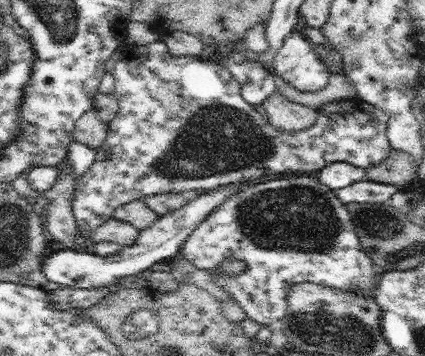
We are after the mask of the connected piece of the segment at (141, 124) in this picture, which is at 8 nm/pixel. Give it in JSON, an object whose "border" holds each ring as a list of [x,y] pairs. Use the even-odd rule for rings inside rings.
{"border":[[[159,39],[155,43],[149,45],[129,47],[123,51],[123,57],[117,61],[115,68],[112,71],[114,75],[114,98],[119,102],[118,114],[108,122],[107,139],[96,149],[96,160],[93,161],[89,170],[87,170],[79,179],[76,179],[74,188],[74,199],[72,201],[72,212],[76,217],[76,224],[80,231],[86,233],[90,238],[92,233],[101,227],[108,219],[113,218],[113,212],[125,203],[133,200],[144,200],[147,196],[153,196],[165,193],[179,193],[189,191],[205,192],[219,190],[227,187],[232,183],[263,183],[269,179],[261,179],[265,177],[267,172],[269,175],[281,175],[281,177],[291,177],[291,175],[311,175],[316,174],[323,169],[327,164],[335,162],[352,163],[354,166],[366,170],[368,167],[376,166],[381,163],[392,150],[386,131],[388,128],[388,117],[383,110],[377,110],[374,105],[363,101],[356,97],[352,99],[341,99],[335,102],[323,104],[318,112],[318,118],[311,127],[305,128],[303,131],[293,133],[291,131],[277,131],[273,127],[263,112],[258,107],[249,105],[242,96],[240,83],[229,73],[225,64],[211,63],[211,61],[203,61],[199,56],[187,55],[171,55],[167,45]]]}

